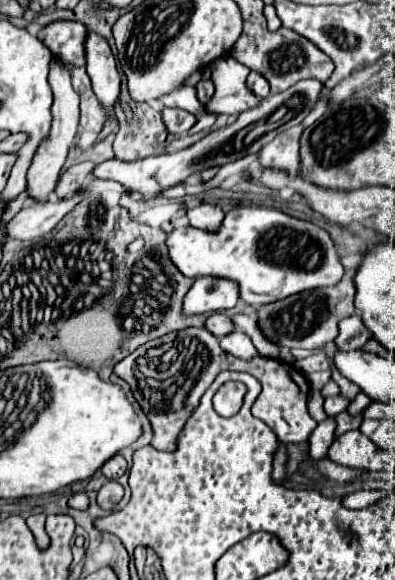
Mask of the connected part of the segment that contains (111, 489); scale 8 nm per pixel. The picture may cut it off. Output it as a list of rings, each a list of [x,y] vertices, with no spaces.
[[[108,480],[96,494],[96,502],[102,510],[114,510],[116,504],[122,500],[124,496],[124,488],[120,482],[116,480]]]

